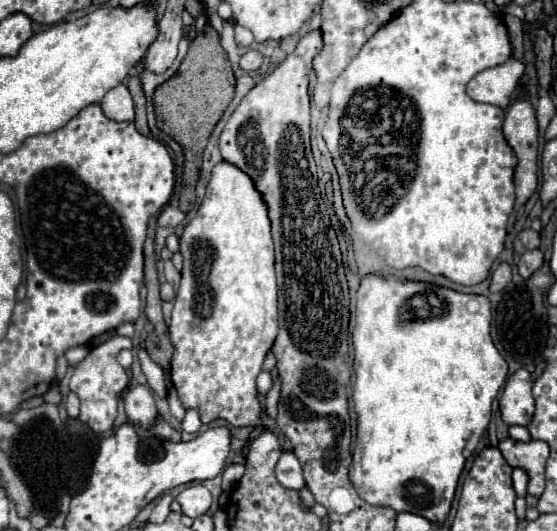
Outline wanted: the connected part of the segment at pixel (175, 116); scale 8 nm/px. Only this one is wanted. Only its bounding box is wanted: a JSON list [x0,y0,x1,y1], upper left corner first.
[154,24,236,208]

